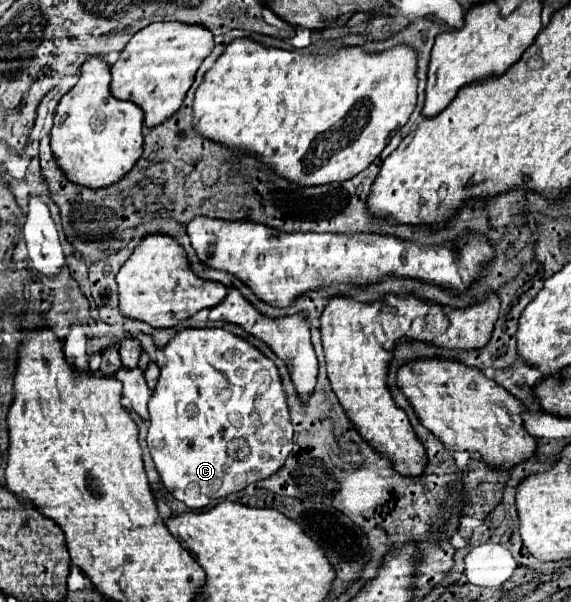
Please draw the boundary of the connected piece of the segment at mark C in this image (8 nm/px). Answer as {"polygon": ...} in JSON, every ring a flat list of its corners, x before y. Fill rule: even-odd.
{"polygon":[[202,328,202,330,182,330,178,332,170,344,164,348,164,356,166,356,166,366,160,370,160,380,156,390,152,392,150,398,150,426,148,426,148,448,150,454,154,458,156,470,160,474,160,480,164,484,164,488,180,502,184,502,190,510,202,510,210,504,214,504,214,500,226,498,228,494,240,492,244,490,248,484,254,484,262,478,272,476,274,472,278,472,284,466,284,460,290,456,294,440,292,440,292,424,290,424,290,412,286,406,286,394,282,390,282,382,278,376,278,370,274,366,274,362,270,358,266,358,260,350,256,350,254,346,250,346,246,340,230,334,224,328]]}

